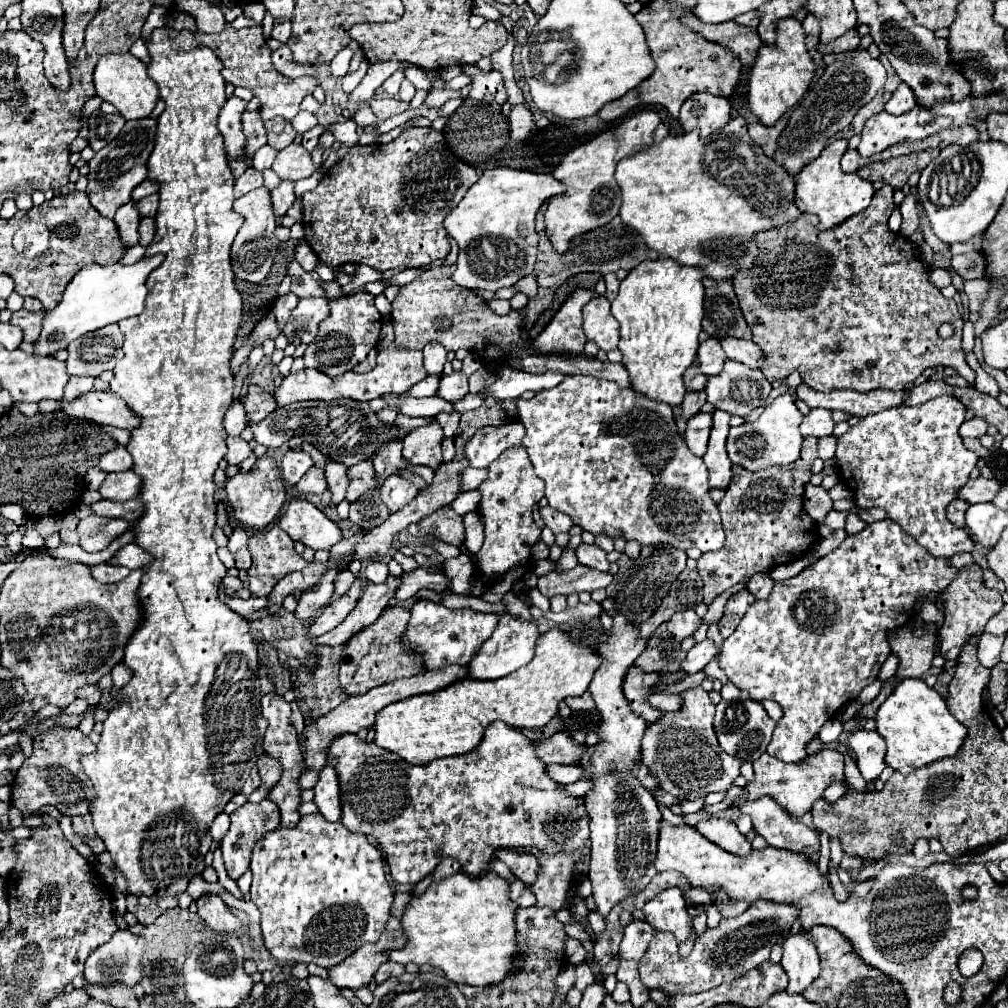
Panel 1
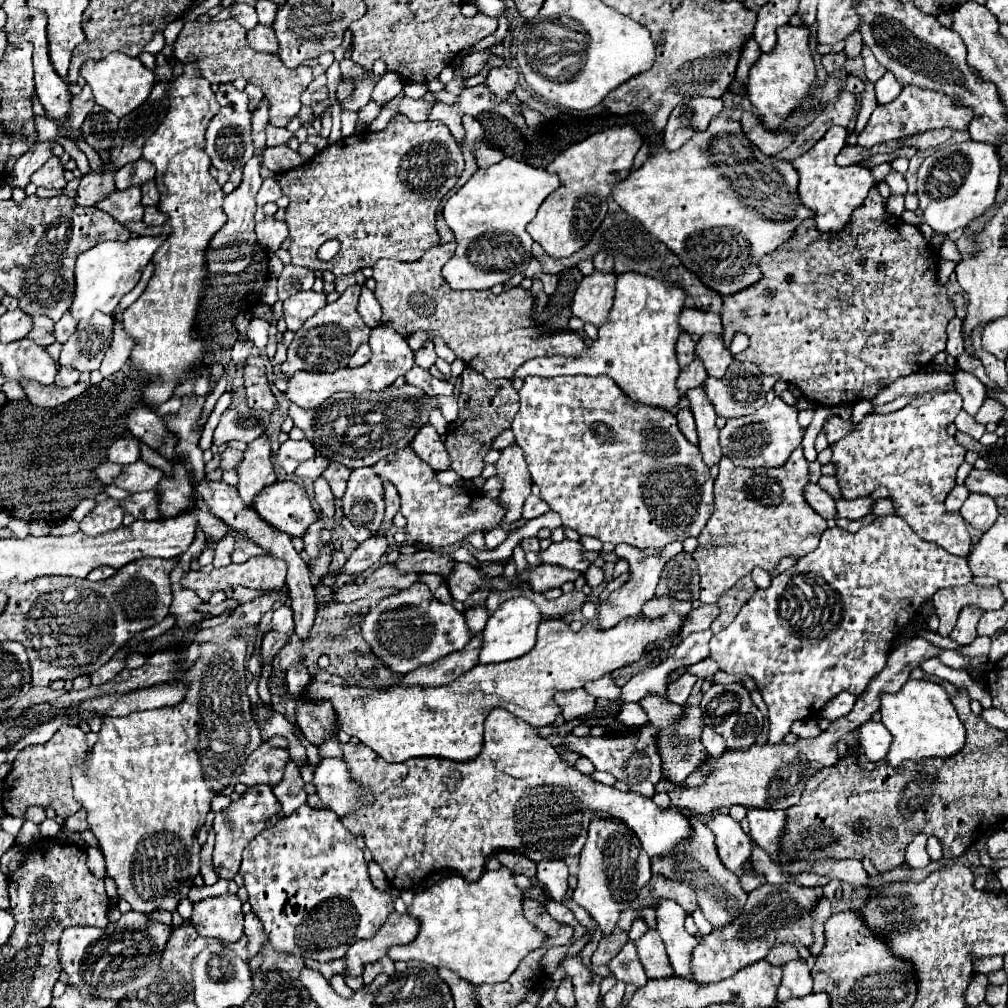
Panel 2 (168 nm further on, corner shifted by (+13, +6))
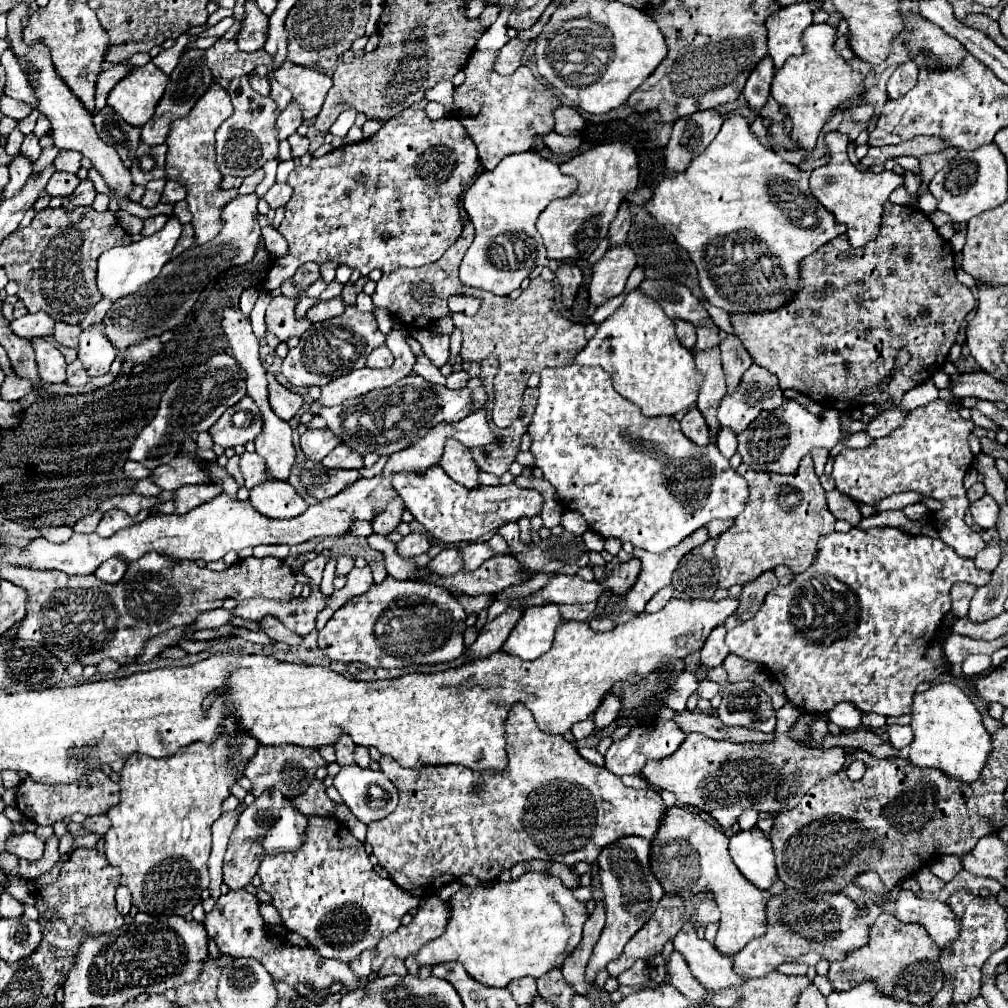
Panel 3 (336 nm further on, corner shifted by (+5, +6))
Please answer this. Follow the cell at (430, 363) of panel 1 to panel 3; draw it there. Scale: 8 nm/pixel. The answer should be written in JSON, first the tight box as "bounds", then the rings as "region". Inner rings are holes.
{"bounds":[411,328,449,366],"region":[[[415,328],[411,336],[421,344],[423,354],[433,360],[433,364],[443,366],[449,360],[449,336],[439,336],[431,334],[427,328]]]}

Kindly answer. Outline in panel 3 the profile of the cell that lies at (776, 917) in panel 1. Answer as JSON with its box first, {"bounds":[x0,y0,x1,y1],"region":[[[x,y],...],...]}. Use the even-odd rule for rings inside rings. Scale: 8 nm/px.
{"bounds":[733,888,871,978],"region":[[[787,888],[785,894],[769,900],[767,916],[767,934],[751,940],[747,948],[733,958],[735,972],[743,978],[761,978],[783,962],[799,962],[807,966],[817,966],[819,960],[837,962],[869,944],[871,924],[863,920],[857,904],[845,894],[805,896],[803,892],[793,892],[793,888]]]}

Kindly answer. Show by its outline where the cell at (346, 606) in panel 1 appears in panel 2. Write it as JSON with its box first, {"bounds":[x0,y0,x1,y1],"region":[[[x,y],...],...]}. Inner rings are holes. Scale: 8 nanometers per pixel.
{"bounds":[345,536,389,576],"region":[[[383,536],[377,538],[369,538],[363,544],[359,544],[359,548],[347,558],[345,562],[345,572],[347,576],[355,576],[361,574],[363,570],[367,570],[369,566],[373,566],[375,562],[379,562],[379,558],[387,552],[389,544]]]}

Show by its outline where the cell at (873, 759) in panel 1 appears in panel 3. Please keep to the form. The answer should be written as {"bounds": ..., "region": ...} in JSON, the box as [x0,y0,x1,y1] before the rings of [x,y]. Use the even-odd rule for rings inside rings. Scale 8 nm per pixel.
{"bounds":[889,726,913,750],"region":[[[889,726],[889,740],[897,750],[907,748],[913,742],[913,730],[911,726]]]}

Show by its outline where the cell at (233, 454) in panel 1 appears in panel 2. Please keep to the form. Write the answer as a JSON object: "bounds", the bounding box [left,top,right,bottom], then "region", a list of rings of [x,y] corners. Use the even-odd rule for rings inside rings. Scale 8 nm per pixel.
{"bounds":[221,448,243,470],"region":[[[225,448],[221,454],[221,470],[225,470],[225,468],[235,468],[239,462],[241,462],[241,456],[243,456],[243,452],[239,452],[239,450],[235,450],[235,448]]]}

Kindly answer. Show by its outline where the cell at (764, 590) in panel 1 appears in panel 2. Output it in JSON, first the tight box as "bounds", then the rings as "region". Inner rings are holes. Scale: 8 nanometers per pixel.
{"bounds":[751,568,771,588],"region":[[[753,568],[751,578],[753,578],[753,582],[755,582],[757,588],[767,588],[767,586],[771,584],[771,576],[769,576],[769,572],[765,572],[763,568]]]}

